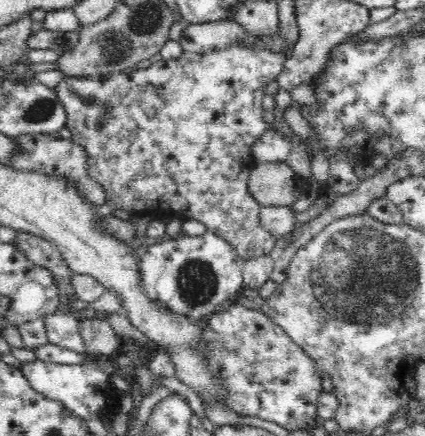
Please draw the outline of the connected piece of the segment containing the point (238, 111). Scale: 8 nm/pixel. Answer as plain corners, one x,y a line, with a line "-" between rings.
231,40
223,48
210,50
209,52
191,52
183,51
177,58
160,59
151,63
146,69
134,68
130,75
128,70
119,71
110,77
102,76
92,78
64,78
57,87
58,98
64,104
68,114
65,125
71,131
71,139
85,151
86,166
88,177
98,184
105,193
105,200
112,209
124,209
132,215
146,215
165,222
182,218
183,220
194,219
206,225
207,231
225,239
238,252
240,257
245,260
256,259
258,257
269,256
275,246
275,237
271,233
264,231
258,225
258,212
261,205
248,191
248,176
254,169
251,147
254,141
258,139
270,126
262,119
262,98
264,89
270,81
277,79
280,72
284,69
284,63
287,54
278,53
262,47
254,46
253,43
238,42

